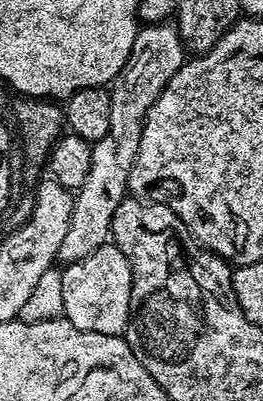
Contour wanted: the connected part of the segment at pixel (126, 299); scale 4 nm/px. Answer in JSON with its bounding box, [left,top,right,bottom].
[62,243,132,335]

